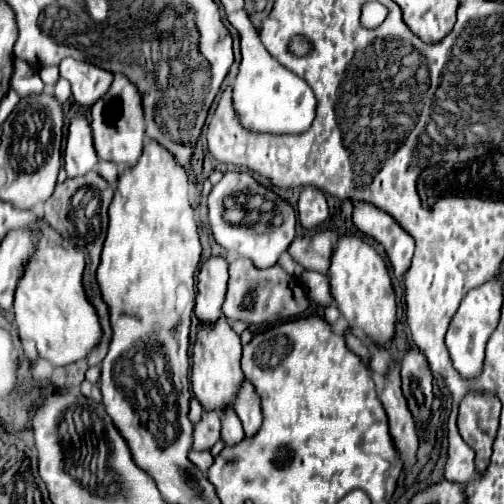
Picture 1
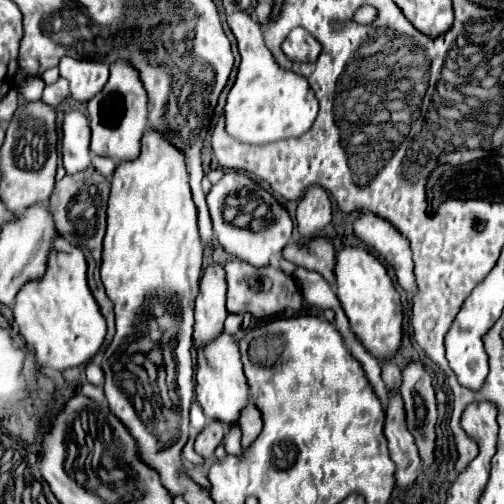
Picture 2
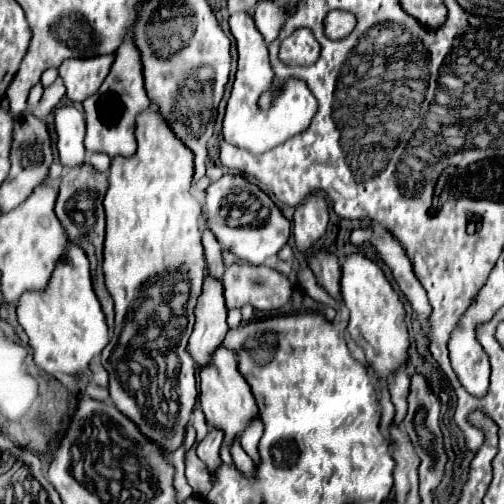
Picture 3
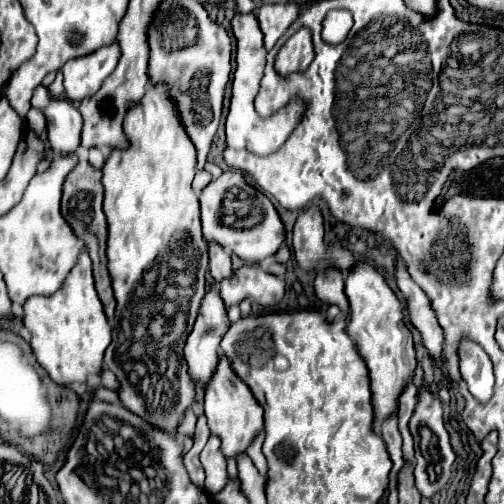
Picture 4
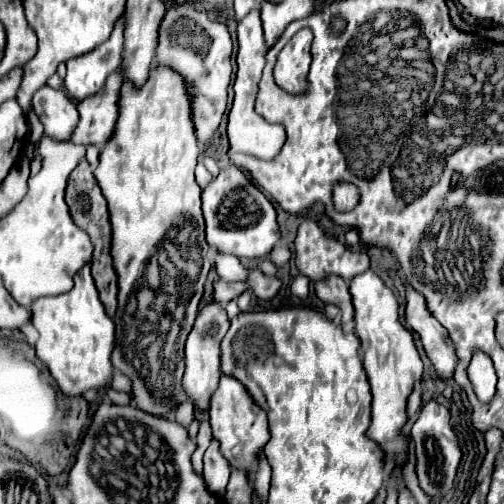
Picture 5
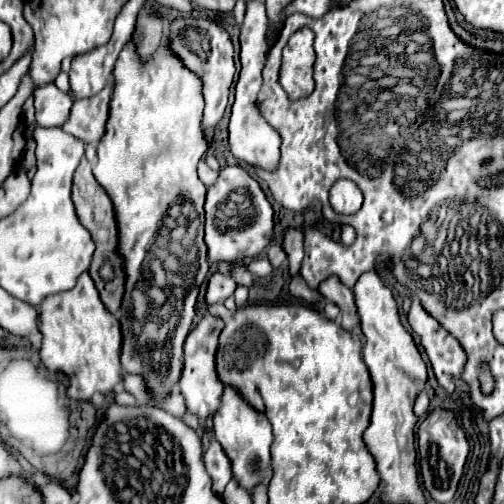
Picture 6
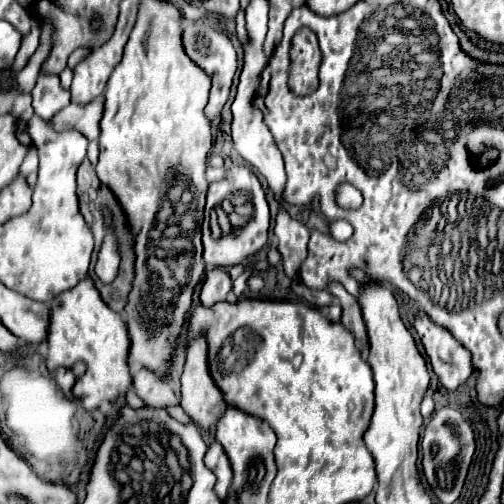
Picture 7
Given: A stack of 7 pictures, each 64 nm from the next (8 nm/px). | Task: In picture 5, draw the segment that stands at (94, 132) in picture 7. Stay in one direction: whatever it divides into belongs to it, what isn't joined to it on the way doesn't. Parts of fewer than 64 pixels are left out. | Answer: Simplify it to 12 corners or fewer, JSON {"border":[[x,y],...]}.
{"border":[[122,74],[76,104],[72,142],[104,146],[114,132]]}

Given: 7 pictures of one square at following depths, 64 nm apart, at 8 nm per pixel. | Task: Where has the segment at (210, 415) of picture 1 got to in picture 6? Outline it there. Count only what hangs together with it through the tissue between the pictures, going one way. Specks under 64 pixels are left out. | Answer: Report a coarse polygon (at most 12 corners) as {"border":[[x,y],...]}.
{"border":[[210,442],[204,464],[220,496],[232,478],[220,442]]}

